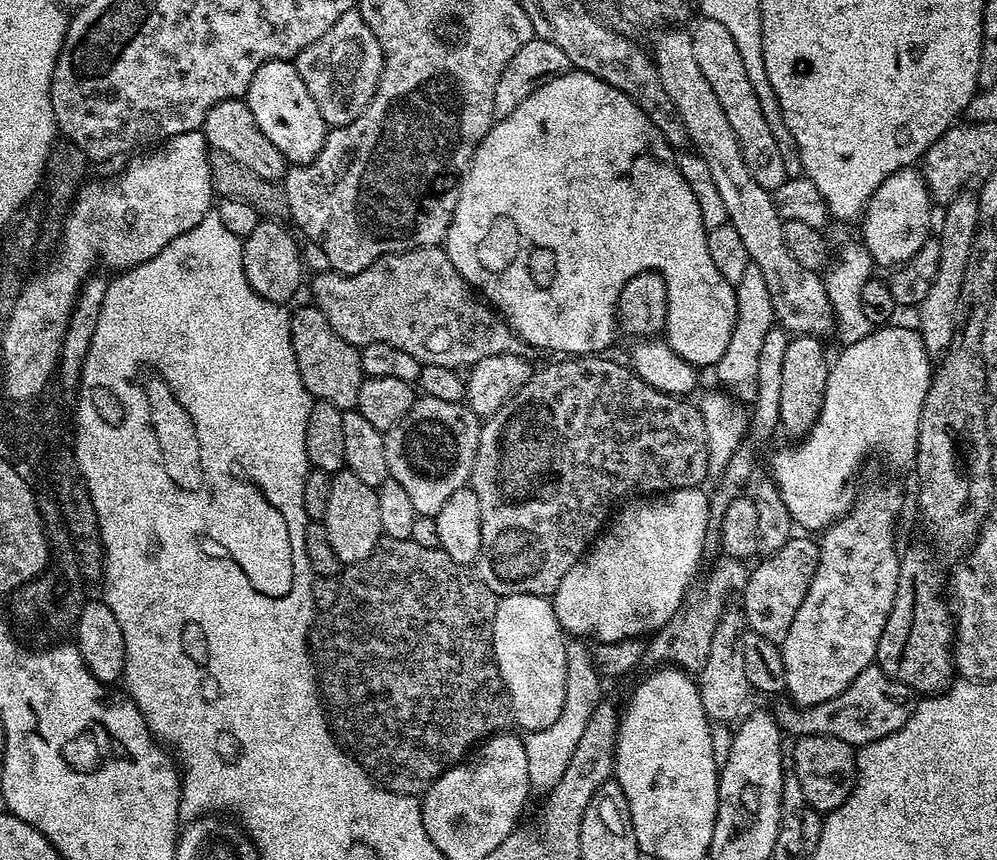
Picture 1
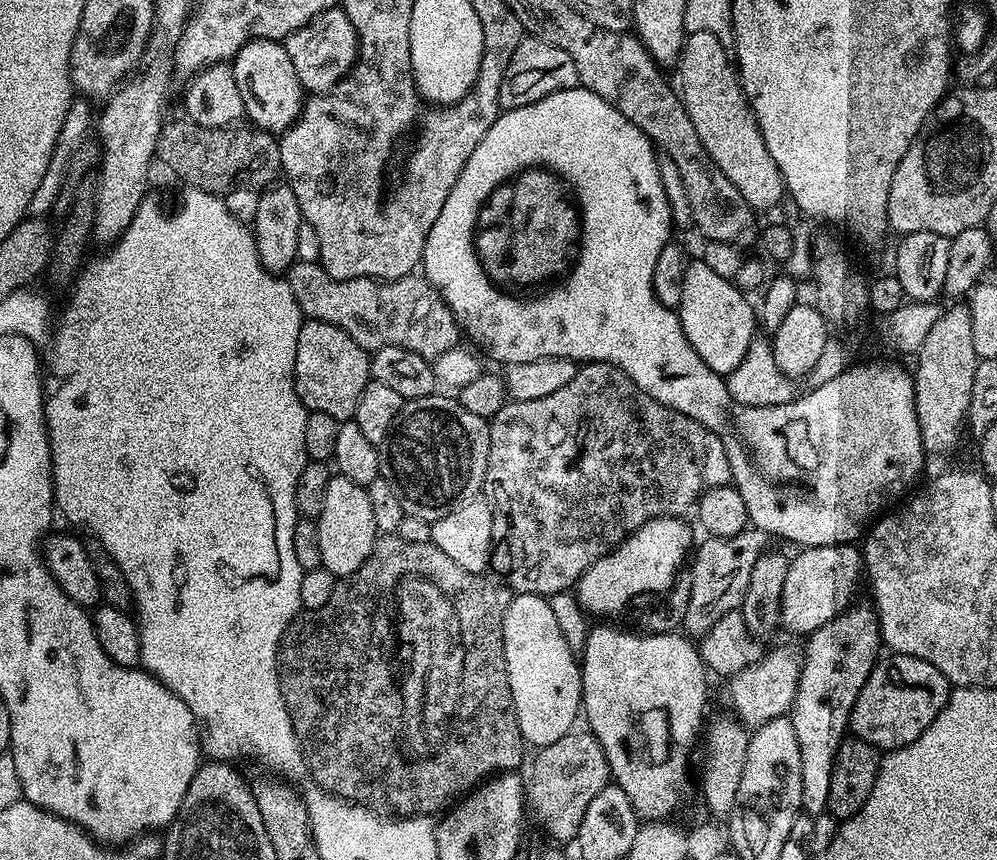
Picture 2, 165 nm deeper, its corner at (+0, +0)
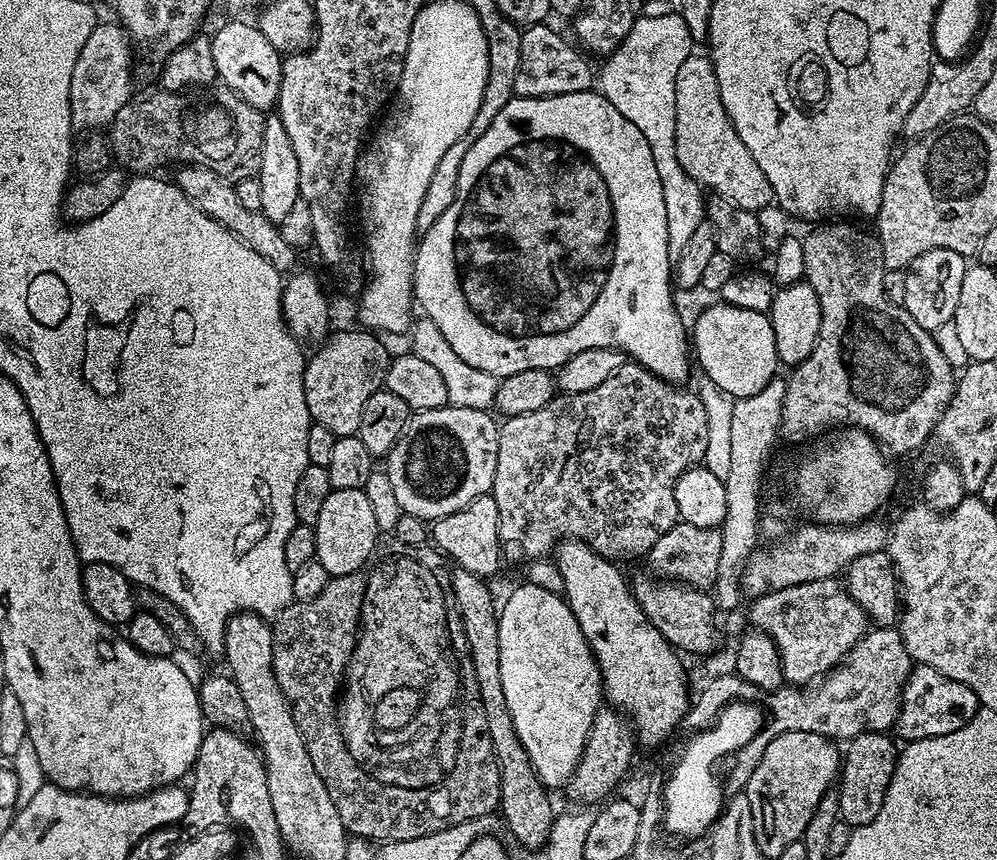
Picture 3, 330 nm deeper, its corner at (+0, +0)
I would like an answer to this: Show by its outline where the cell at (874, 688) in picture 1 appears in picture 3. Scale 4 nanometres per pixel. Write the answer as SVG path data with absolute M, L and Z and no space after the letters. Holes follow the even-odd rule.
M916 664L901 690L900 712L894 732L904 742L954 734L954 730L962 730L962 726L970 724L981 708L980 699L974 690L970 690L970 686L962 686L962 682L954 682L954 678L946 678L946 674L930 666Z

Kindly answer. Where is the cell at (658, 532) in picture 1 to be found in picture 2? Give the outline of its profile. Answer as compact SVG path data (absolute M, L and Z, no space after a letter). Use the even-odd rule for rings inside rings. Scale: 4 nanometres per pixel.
M656 516L641 526L638 530L628 533L612 551L608 552L594 566L590 566L581 574L580 580L574 585L574 595L580 607L589 617L612 616L627 606L628 600L640 596L643 592L657 592L663 594L676 583L678 573L676 567L685 560L693 547L692 532L684 525L685 521L678 516Z

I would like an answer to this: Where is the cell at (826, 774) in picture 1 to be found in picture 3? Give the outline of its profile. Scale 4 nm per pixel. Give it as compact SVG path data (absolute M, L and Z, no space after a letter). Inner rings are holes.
M864 732L847 741L842 752L838 777L838 816L852 829L862 828L874 822L878 810L882 810L882 802L886 798L886 790L890 788L897 755L897 741L883 732Z

